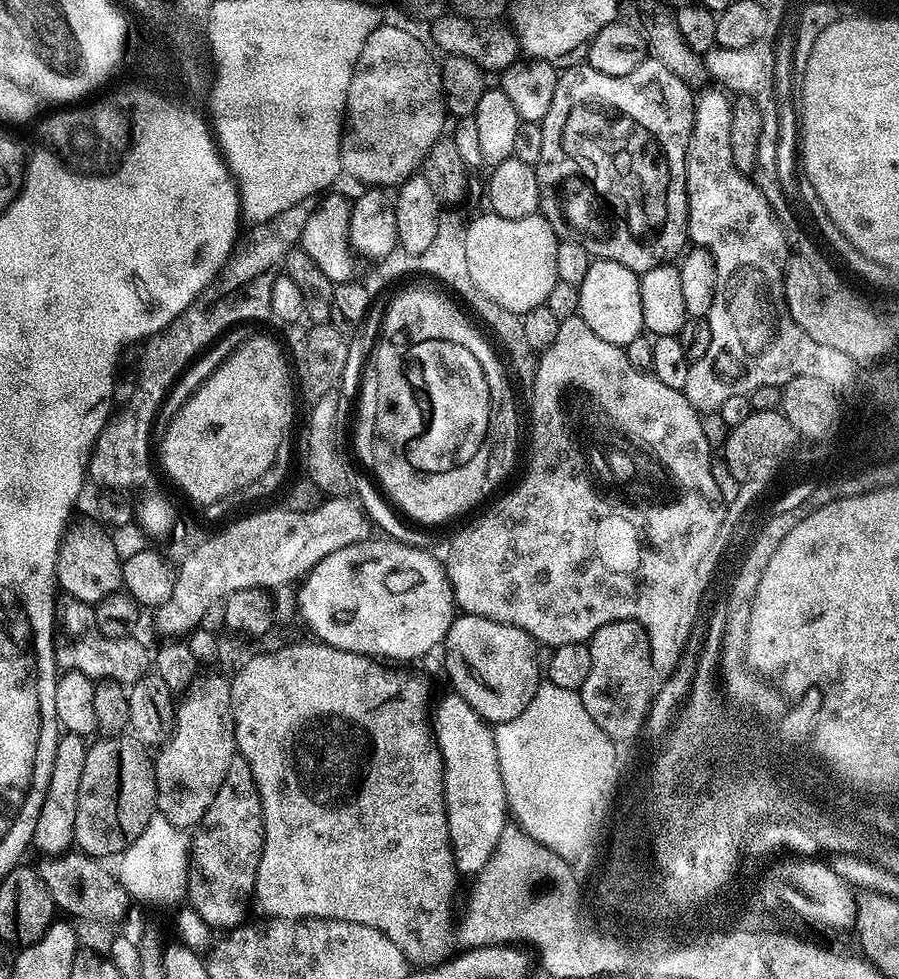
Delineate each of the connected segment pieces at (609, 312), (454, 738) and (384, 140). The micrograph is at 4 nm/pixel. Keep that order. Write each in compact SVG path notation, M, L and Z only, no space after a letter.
M593 259L590 270L586 270L586 278L582 278L580 289L579 316L586 326L598 334L598 338L606 338L606 342L621 346L634 342L644 332L642 322L642 298L638 294L640 278L626 266L609 260Z
M449 694L436 704L430 731L440 750L444 810L448 814L448 842L457 873L478 874L494 854L500 835L509 823L509 809L499 773L495 734L461 696Z
M390 26L383 31L377 31L362 45L362 54L358 54L358 62L354 66L354 78L350 78L350 90L348 91L348 111L346 113L346 131L340 140L340 166L345 173L348 172L356 180L361 180L364 186L399 186L408 180L411 176L417 175L421 171L421 164L429 153L430 148L434 146L435 140L445 135L444 116L446 109L444 107L444 91L442 90L442 78L440 77L440 64L438 60L428 53L429 45L419 40L414 33L407 27L397 30Z

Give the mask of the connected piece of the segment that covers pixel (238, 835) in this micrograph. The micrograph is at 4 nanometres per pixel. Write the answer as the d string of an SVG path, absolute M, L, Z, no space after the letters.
M237 754L226 769L226 778L222 786L218 786L218 794L214 794L214 802L210 802L210 810L202 814L190 840L186 900L210 927L225 924L225 929L231 930L245 919L244 907L247 904L249 907L256 890L263 845L264 815L258 786L250 762Z

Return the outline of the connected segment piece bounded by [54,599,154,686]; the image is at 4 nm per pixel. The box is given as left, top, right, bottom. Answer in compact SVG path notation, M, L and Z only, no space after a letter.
M69 599L68 605L58 612L58 631L54 636L57 669L65 672L81 672L94 681L113 680L130 686L138 678L149 675L154 660L150 648L140 640L132 640L131 635L122 638L106 638L98 630L96 610L91 604Z

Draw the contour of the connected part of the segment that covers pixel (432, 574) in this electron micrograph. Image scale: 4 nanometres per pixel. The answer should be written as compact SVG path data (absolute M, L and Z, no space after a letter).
M369 538L358 542L354 546L346 546L342 550L334 550L334 554L330 554L326 558L322 558L322 562L318 562L318 566L314 566L308 575L299 581L298 591L295 593L295 607L298 609L298 616L304 619L304 624L313 632L315 639L321 644L329 644L338 650L346 650L347 652L357 652L359 656L367 656L369 658L381 658L385 656L388 660L416 660L419 656L424 656L427 652L432 652L441 647L446 638L446 634L450 630L454 619L454 601L452 599L451 585L449 584L445 569L431 556L430 553L424 552L423 547L411 548L397 540L387 538Z

